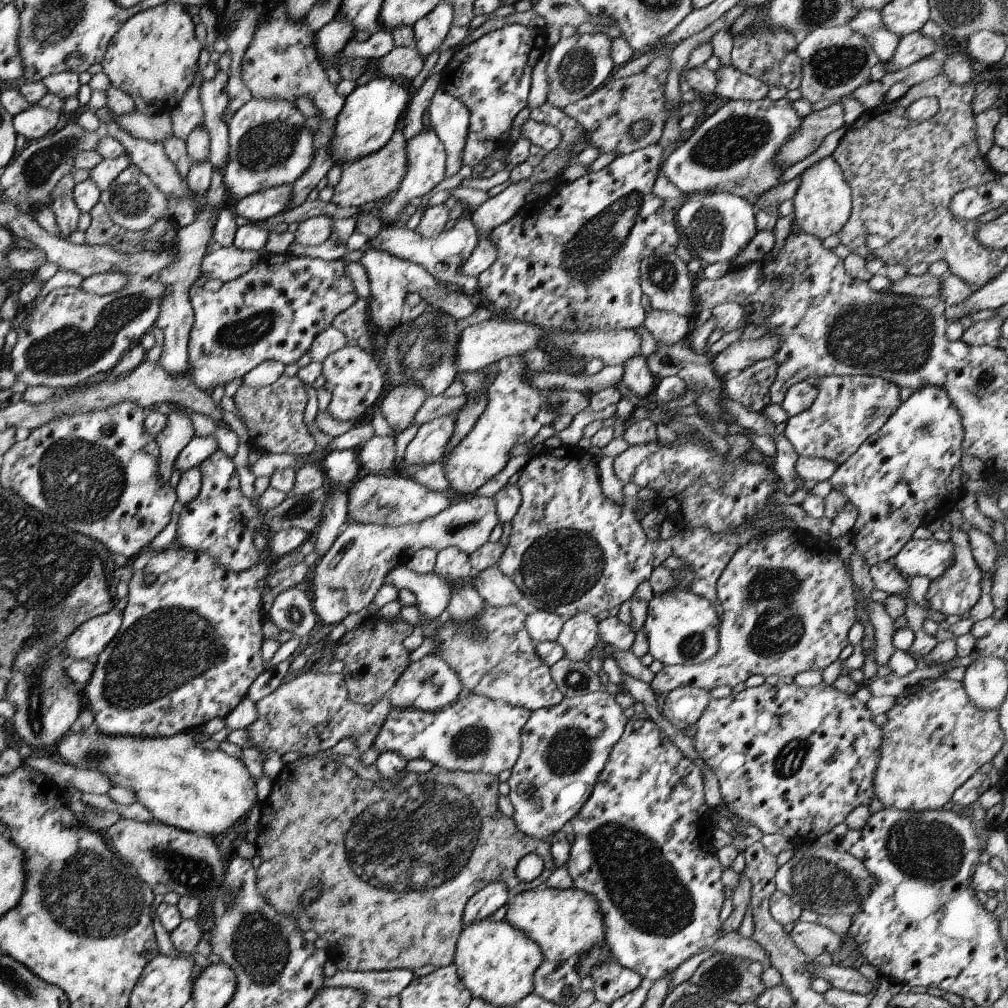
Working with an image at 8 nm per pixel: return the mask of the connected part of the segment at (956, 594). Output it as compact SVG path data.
M953 508L947 518L945 518L949 524L951 524L951 536L949 536L949 542L953 544L955 548L955 554L953 554L953 562L949 568L945 568L945 574L941 574L939 578L931 580L929 582L929 590L925 592L925 600L929 602L931 610L935 612L941 612L945 616L953 616L955 618L961 618L963 614L971 612L971 608L975 608L975 604L981 600L981 578L983 578L983 572L979 570L979 566L975 564L973 560L973 552L971 552L971 546L969 546L969 536L967 532L961 530L961 524L965 522L959 514L957 508Z

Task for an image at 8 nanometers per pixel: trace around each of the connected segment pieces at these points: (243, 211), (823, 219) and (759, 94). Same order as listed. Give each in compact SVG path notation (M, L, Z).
M279 186L271 190L261 190L251 194L235 204L235 214L249 220L251 224L267 222L269 218L277 216L289 206L291 200L291 186Z
M833 156L823 158L821 162L807 168L799 176L801 176L799 180L801 184L793 198L793 208L795 208L793 216L795 216L795 224L799 226L799 230L821 242L831 234L839 234L851 216L853 198L851 198L851 188L847 180L843 178L843 170L837 164L837 160L833 160Z
M721 66L715 72L717 78L717 86L715 86L715 94L735 102L735 100L749 100L749 102L757 102L763 100L769 92L769 86L763 84L757 78L751 78L749 74L733 68L733 66Z

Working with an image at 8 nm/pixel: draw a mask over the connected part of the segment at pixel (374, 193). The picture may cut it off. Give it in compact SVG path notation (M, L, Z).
M403 118L399 120L399 128L393 132L393 138L375 154L361 158L359 162L347 164L341 168L341 178L333 188L331 202L339 208L359 208L365 202L379 202L387 198L389 192L397 192L403 176L407 174L407 140L403 138Z

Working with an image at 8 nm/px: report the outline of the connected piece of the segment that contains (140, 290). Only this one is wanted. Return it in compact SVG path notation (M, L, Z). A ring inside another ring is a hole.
M139 276L129 278L123 290L107 296L87 294L81 288L51 290L15 330L17 344L7 358L9 370L27 388L79 388L89 376L115 368L123 354L151 332L159 316L163 294L165 288L159 280L151 282Z

